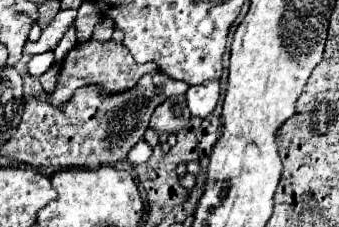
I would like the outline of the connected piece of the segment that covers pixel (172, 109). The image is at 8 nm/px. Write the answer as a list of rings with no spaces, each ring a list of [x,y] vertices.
[[[185,96],[167,98],[161,106],[155,108],[149,128],[159,134],[161,140],[167,140],[169,134],[177,134],[179,130],[187,128],[191,120],[189,108],[185,104]]]

